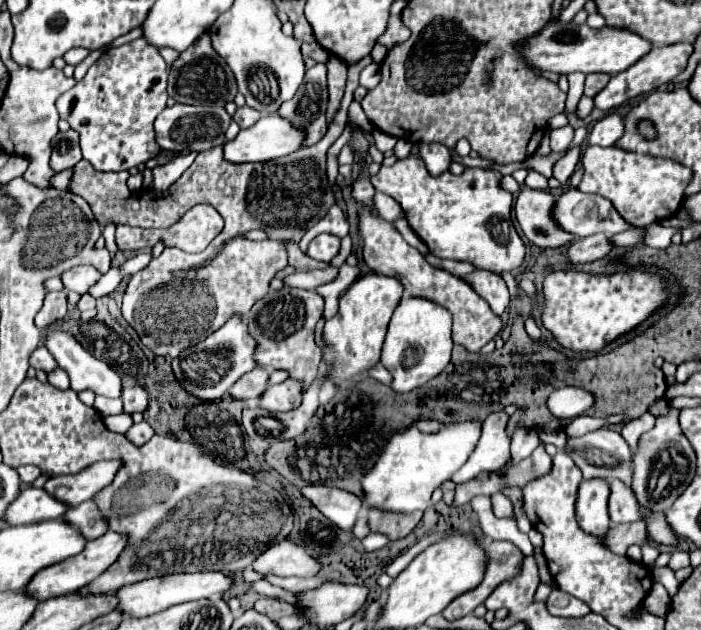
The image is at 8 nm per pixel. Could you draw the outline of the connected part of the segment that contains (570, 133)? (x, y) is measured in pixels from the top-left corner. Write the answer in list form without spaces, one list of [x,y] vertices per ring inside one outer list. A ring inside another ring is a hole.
[[[570,125],[562,129],[552,129],[550,131],[550,149],[554,153],[566,153],[570,149],[570,143],[574,139],[574,129]]]

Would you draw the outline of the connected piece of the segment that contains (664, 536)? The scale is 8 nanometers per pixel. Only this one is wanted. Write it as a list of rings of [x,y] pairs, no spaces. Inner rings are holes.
[[[646,511],[648,519],[648,535],[650,535],[650,541],[656,541],[660,545],[670,545],[670,547],[676,547],[680,543],[680,539],[676,537],[676,533],[672,533],[672,529],[666,525],[666,519],[664,515],[654,515],[650,511]]]

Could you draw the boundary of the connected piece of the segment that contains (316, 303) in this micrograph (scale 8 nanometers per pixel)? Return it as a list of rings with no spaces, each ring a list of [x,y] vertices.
[[[284,285],[280,291],[270,291],[264,299],[252,305],[248,311],[248,327],[252,337],[258,341],[256,361],[262,367],[270,369],[286,369],[290,377],[300,379],[304,389],[312,385],[318,377],[318,367],[322,363],[322,349],[314,343],[314,327],[324,311],[324,299],[314,291],[294,289]]]

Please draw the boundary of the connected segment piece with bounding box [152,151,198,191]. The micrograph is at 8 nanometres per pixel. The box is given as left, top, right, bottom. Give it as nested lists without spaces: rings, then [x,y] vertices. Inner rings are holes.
[[[196,151],[188,153],[188,155],[178,155],[172,161],[168,161],[166,165],[158,165],[152,169],[154,173],[154,191],[166,191],[196,159]]]

